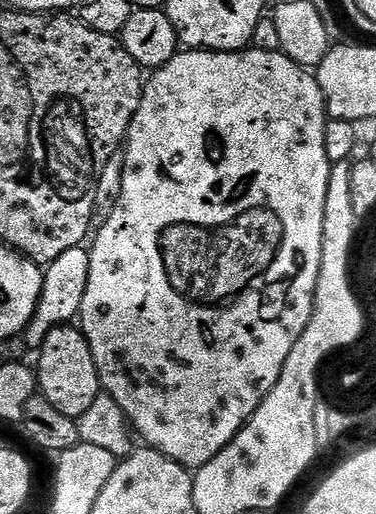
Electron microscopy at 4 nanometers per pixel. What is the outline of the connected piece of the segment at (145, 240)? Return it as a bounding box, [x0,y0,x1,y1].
[79,49,331,469]

